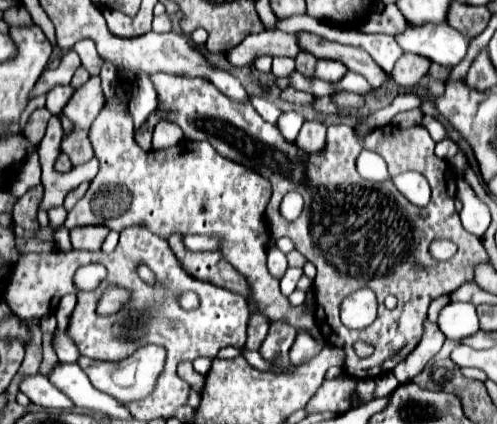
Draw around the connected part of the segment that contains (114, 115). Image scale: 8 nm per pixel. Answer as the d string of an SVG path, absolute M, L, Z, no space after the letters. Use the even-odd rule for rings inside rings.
M115 97L91 125L89 137L101 169L85 197L69 211L63 227L105 225L111 231L121 231L127 215L131 223L145 225L161 239L169 239L173 233L217 237L221 241L219 251L223 259L245 275L251 299L263 317L271 323L287 319L297 329L311 329L315 319L307 317L303 307L291 307L279 291L279 281L267 271L267 243L271 231L265 209L271 199L269 181L233 161L225 161L209 141L183 139L181 145L169 149L143 151L133 139L131 117L123 115L125 107L127 99ZM125 189L131 195L127 199Z

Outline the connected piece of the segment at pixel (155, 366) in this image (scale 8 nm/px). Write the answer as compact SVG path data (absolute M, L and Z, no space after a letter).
M145 344L139 347L133 355L117 361L117 363L107 363L107 361L95 361L89 357L81 357L79 365L81 369L87 373L89 381L93 383L93 387L101 389L103 393L109 393L113 397L117 397L123 403L131 403L131 401L139 401L145 399L157 383L157 377L164 368L166 359L166 350L159 345Z

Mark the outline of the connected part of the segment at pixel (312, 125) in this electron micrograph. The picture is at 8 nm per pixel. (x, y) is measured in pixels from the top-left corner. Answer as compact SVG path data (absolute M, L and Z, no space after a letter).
M311 119L305 121L299 135L297 135L297 145L301 145L301 149L313 153L317 149L321 149L321 145L325 143L325 123L319 119Z

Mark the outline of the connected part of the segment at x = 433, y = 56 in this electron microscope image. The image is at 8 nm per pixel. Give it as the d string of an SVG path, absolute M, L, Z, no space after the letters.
M447 23L423 25L423 29L413 29L413 25L409 25L395 39L405 53L427 57L429 61L435 61L443 67L459 65L469 49L469 39Z

